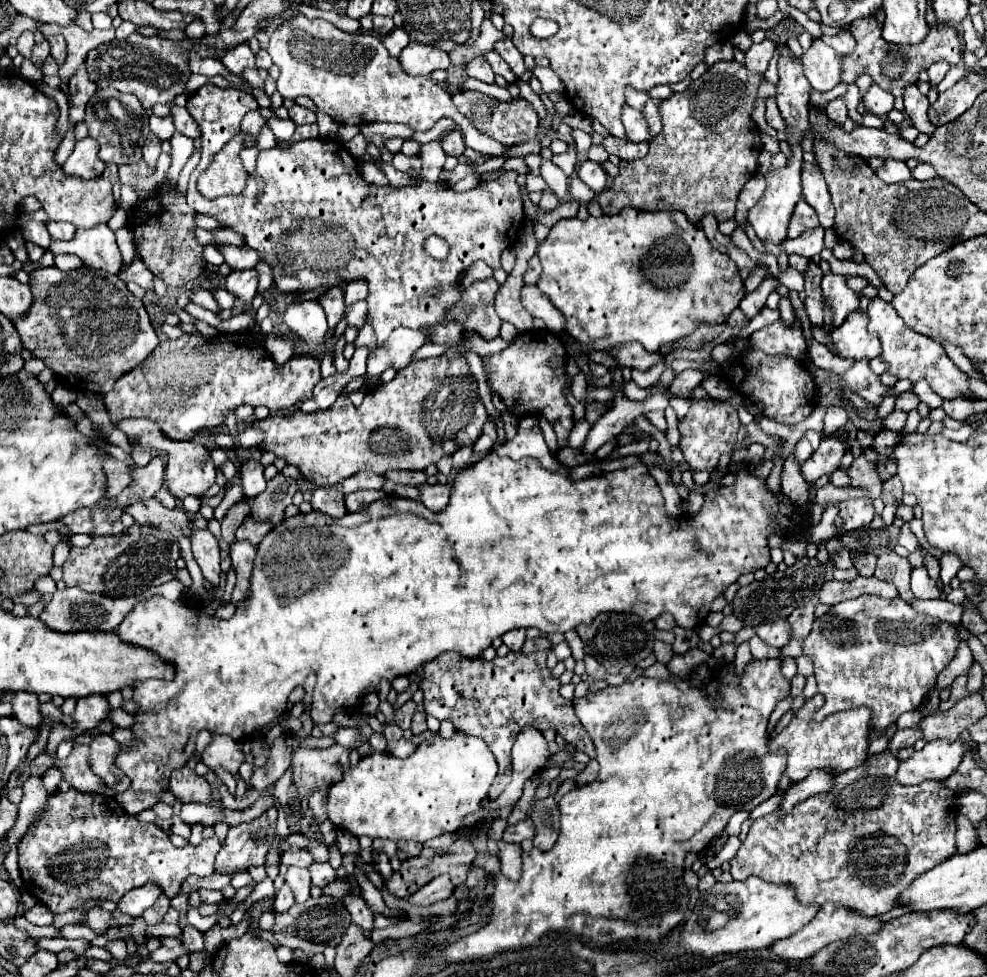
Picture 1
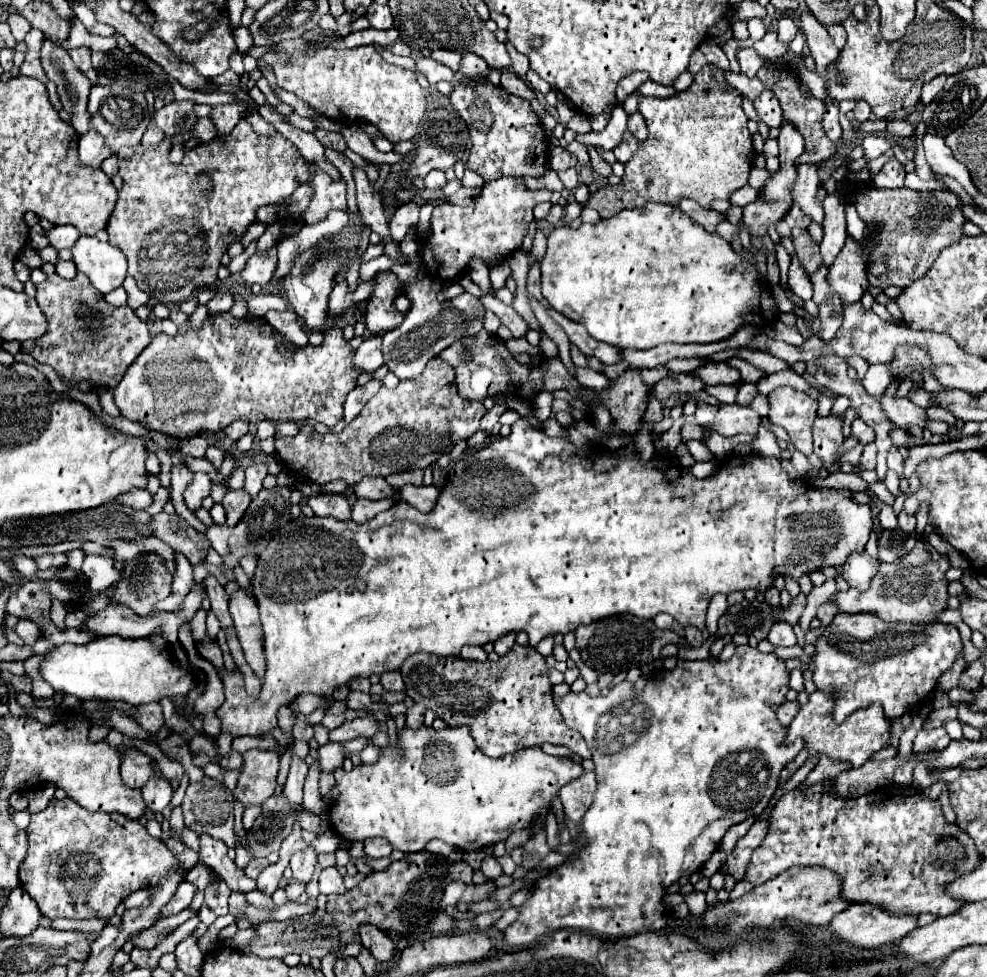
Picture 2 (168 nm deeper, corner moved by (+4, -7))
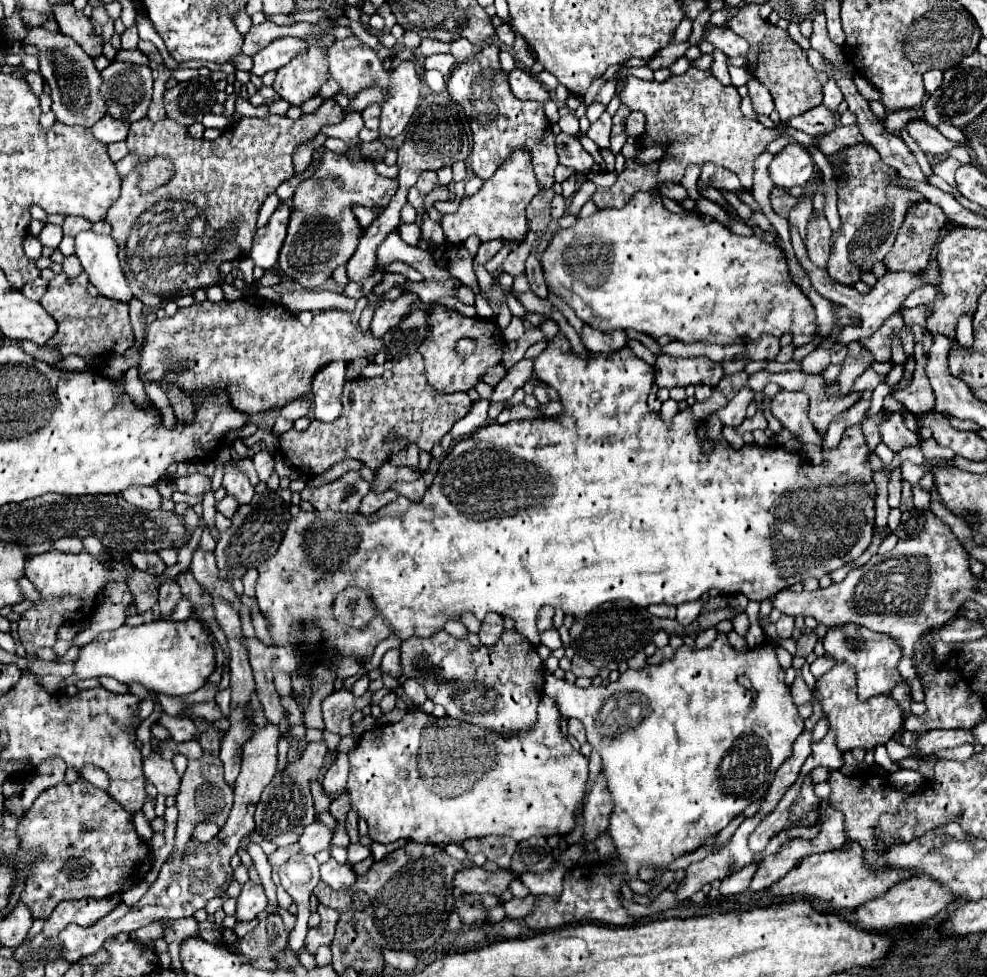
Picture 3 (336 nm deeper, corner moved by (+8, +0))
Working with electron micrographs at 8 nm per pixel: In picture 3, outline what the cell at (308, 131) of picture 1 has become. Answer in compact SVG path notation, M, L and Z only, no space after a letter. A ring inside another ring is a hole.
M329 98L309 115L301 115L297 121L287 115L269 115L267 119L241 117L231 123L215 141L193 139L187 135L185 125L179 125L171 119L151 123L147 117L129 127L125 139L130 153L139 154L139 160L130 173L123 178L119 201L115 201L105 221L113 227L111 237L119 245L119 261L123 273L129 281L129 287L137 299L149 307L159 307L163 303L175 301L193 289L205 289L219 283L219 265L231 259L243 259L249 255L253 235L257 231L257 215L267 199L283 181L295 175L293 151L305 143L309 137L315 137L324 125L341 123L343 109L335 99ZM154 156L167 157L173 163L173 179L167 185L151 193L141 193L138 189L139 168Z

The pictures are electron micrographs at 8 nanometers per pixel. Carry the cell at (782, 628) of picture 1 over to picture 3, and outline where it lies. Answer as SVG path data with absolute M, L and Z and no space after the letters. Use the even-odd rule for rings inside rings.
M781 615L781 619L777 621L777 635L781 639L789 639L793 633L793 617L787 617L787 615Z

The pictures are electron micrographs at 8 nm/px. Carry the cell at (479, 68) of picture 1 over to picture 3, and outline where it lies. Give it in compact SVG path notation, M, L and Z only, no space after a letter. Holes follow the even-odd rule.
M457 39L451 43L451 55L457 59L457 63L467 61L475 53L475 47L467 39Z

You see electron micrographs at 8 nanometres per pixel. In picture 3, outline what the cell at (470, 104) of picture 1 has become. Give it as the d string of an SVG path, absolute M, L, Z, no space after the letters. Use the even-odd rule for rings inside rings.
M487 45L473 59L455 67L447 81L449 97L455 99L467 113L471 131L473 131L473 151L471 151L471 169L479 179L493 177L495 169L515 149L527 149L531 153L531 163L541 187L553 187L553 171L557 167L555 153L555 135L551 123L543 113L543 105L537 101L517 99L507 83L507 73L499 69L499 47Z

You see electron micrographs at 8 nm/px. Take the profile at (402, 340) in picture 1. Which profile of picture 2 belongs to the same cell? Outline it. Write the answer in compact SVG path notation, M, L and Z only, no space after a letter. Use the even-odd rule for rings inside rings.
M429 276L421 278L415 284L407 284L403 290L405 290L405 296L413 302L413 306L405 314L405 320L401 326L383 334L385 364L401 380L419 376L425 364L455 340L475 336L483 328L483 318L485 318L485 308L481 306L479 298L469 292L449 302L439 302L435 298L435 280Z

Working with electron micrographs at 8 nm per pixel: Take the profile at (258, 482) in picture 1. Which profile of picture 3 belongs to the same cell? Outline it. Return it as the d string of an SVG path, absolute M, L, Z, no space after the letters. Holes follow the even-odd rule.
M259 451L253 455L253 467L261 481L267 481L273 473L273 457L267 451Z

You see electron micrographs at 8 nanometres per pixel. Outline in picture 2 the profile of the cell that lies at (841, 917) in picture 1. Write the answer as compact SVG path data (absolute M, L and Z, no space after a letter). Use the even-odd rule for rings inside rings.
M851 904L845 912L837 914L831 922L829 922L829 930L833 934L837 934L839 938L861 946L861 948L879 948L883 944L891 944L897 942L901 938L905 938L913 928L917 928L917 916L897 916L891 914L885 908L877 908L873 904Z

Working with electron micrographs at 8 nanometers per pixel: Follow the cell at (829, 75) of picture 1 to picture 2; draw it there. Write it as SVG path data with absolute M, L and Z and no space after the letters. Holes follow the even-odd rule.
M789 16L782 17L778 22L778 38L780 42L791 42L797 35L798 27Z

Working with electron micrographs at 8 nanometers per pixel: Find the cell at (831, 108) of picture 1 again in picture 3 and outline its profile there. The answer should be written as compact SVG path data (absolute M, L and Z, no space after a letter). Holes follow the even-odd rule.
M817 105L815 109L811 109L799 117L793 117L791 121L787 121L787 125L795 127L795 129L811 135L811 137L819 137L819 135L827 135L835 129L837 117L825 105Z

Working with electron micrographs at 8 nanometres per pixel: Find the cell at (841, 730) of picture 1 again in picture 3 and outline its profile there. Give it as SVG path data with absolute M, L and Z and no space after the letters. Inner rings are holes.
M835 665L821 679L817 679L813 699L821 703L823 717L829 721L829 729L835 729L837 749L841 753L857 747L873 749L875 745L885 745L903 725L903 713L891 695L871 697L867 701L857 699L855 669L851 669L849 665Z

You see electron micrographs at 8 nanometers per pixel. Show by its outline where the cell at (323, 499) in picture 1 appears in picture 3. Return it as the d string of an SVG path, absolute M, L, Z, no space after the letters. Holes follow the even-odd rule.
M357 471L345 473L341 479L323 485L319 489L305 487L301 499L309 501L317 511L333 509L343 513L357 513L361 499L369 493L369 483L359 477Z

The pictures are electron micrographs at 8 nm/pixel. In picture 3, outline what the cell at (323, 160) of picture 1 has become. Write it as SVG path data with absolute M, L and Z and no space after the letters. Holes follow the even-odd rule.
M525 149L515 151L505 165L501 165L491 179L483 183L479 193L471 197L463 197L459 203L459 209L455 213L445 213L441 219L441 225L445 227L445 239L451 245L461 245L469 235L477 235L481 243L493 241L493 239L517 239L523 241L527 233L527 215L525 209L531 203L531 199L541 191L533 167L531 157Z

